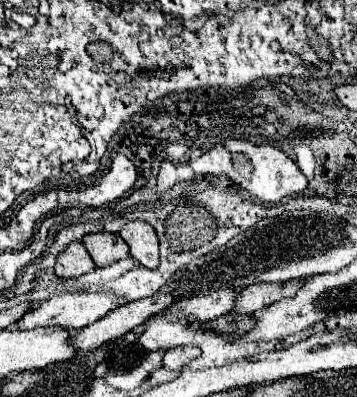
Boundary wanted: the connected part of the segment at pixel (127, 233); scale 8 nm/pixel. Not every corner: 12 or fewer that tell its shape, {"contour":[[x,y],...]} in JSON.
{"contour":[[128,222],[120,236],[146,268],[158,266],[158,236],[148,222]]}

